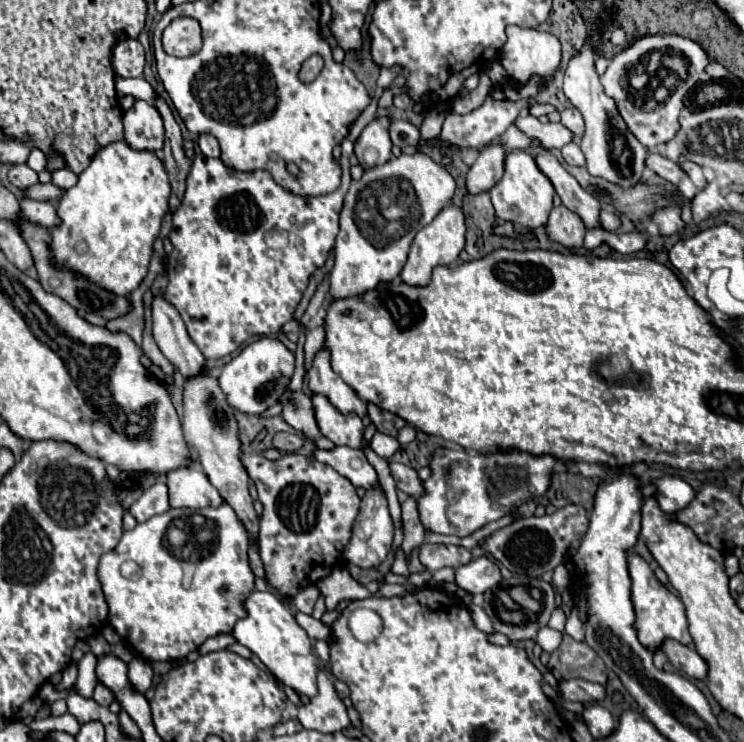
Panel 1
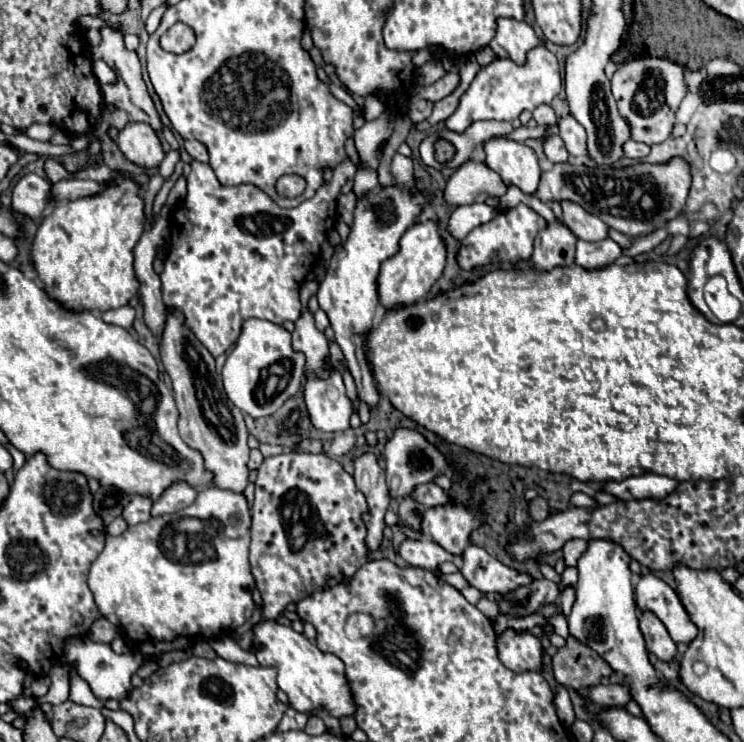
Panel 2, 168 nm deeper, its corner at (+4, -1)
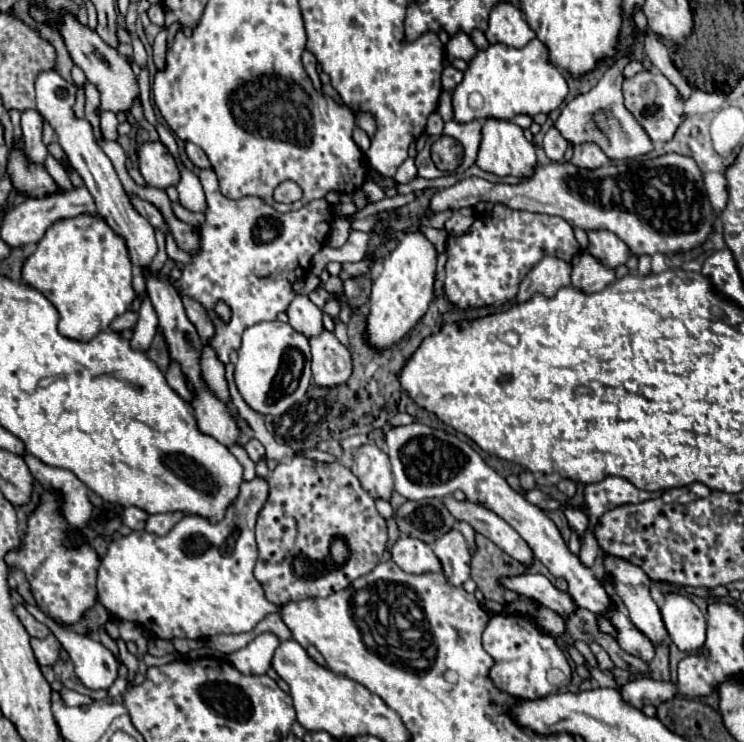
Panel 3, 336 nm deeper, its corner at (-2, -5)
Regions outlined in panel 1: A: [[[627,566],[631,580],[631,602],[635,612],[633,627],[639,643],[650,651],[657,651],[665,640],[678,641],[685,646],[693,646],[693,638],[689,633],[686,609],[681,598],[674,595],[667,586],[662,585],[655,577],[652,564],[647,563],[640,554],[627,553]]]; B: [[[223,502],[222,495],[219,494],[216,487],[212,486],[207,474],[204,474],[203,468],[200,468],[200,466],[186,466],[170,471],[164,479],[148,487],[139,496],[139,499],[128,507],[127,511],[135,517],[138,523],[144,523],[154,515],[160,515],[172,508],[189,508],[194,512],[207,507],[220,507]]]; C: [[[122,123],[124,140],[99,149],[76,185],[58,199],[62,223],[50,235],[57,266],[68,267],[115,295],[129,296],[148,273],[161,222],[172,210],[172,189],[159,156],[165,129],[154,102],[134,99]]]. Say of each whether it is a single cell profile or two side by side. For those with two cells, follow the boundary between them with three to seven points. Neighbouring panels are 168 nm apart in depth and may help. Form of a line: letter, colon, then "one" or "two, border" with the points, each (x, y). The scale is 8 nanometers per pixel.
A: one
B: two, border (166, 478), (168, 502), (172, 507)
C: two, border (124, 139), (132, 148), (148, 148), (158, 153)

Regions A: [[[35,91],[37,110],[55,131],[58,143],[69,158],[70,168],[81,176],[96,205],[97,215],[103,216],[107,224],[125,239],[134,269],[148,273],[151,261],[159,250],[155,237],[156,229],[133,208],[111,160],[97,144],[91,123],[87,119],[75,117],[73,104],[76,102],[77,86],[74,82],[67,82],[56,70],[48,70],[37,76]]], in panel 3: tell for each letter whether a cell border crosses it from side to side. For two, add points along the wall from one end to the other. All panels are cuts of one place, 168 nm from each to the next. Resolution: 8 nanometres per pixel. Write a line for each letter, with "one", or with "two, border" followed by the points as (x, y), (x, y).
A: one

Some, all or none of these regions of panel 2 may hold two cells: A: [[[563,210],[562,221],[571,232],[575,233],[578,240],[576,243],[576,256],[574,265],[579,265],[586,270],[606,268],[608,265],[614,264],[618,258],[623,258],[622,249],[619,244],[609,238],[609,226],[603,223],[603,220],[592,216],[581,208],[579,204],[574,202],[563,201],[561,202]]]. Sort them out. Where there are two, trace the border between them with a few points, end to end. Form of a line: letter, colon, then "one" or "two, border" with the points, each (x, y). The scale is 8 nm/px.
A: two, border (608, 238), (598, 241), (578, 239)

